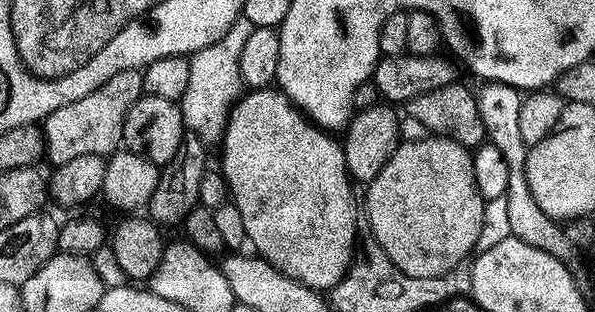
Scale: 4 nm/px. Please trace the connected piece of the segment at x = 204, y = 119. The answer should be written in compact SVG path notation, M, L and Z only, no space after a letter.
M237 18L215 40L215 44L207 44L207 48L199 48L194 54L188 55L189 68L191 70L187 79L187 90L183 92L179 103L181 115L185 121L186 131L199 136L206 144L216 143L225 131L225 121L229 118L229 111L232 110L234 102L243 93L243 83L239 72L239 55L253 31L246 18Z

